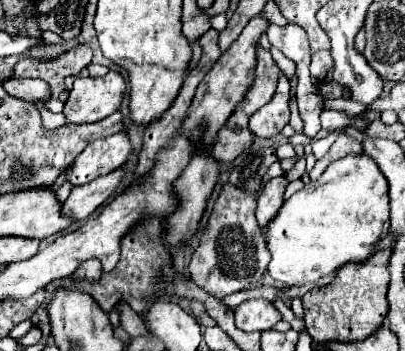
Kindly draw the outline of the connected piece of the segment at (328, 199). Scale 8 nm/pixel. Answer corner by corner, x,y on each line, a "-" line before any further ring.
347,155
331,163
317,181
307,183
301,191
291,195
281,211
267,223
265,241
271,253
267,265
269,275
285,285
315,283
321,277
333,273
349,261
367,261
377,241
389,233
389,183
375,161
367,155

